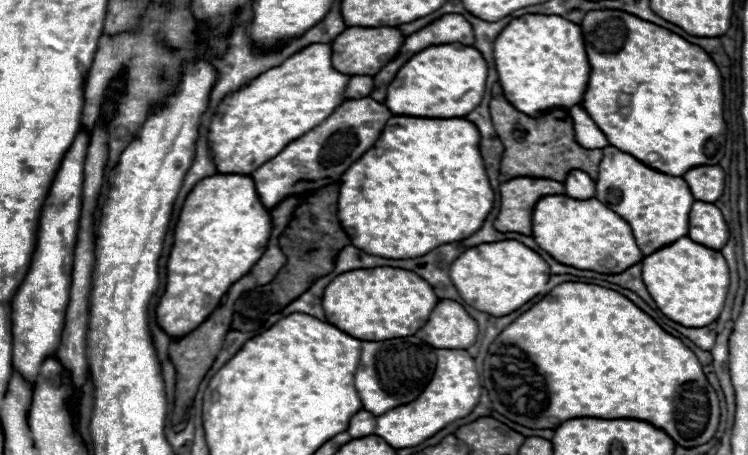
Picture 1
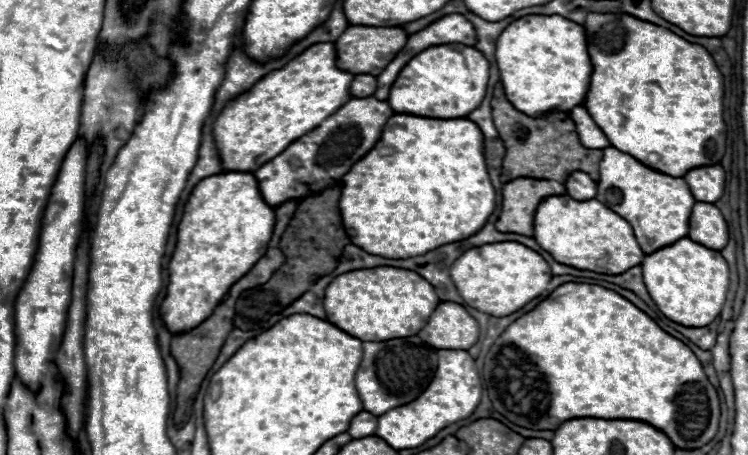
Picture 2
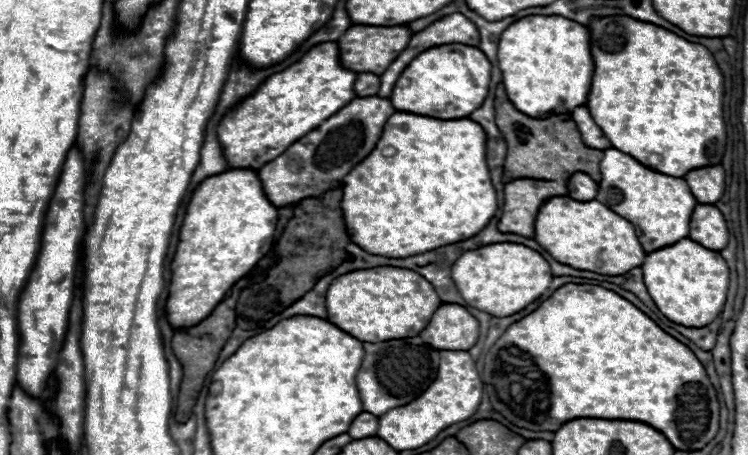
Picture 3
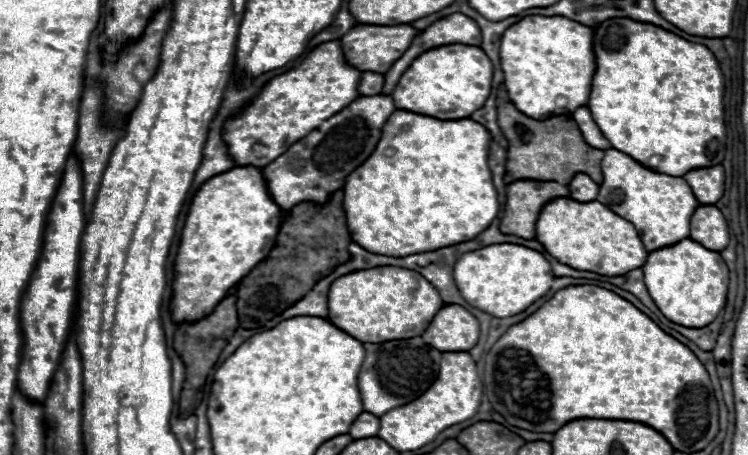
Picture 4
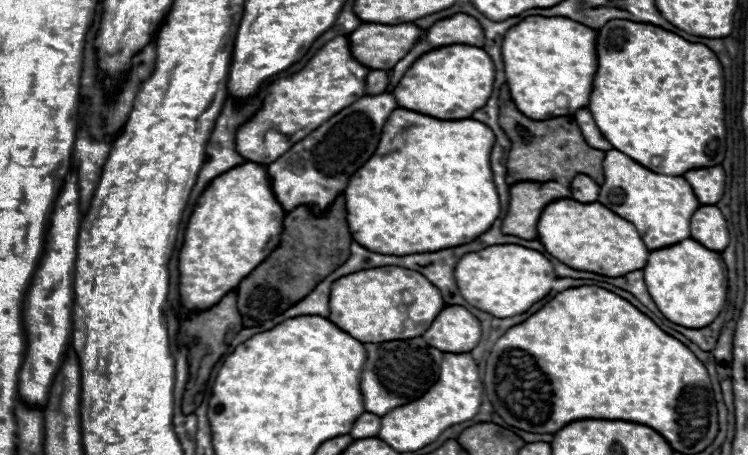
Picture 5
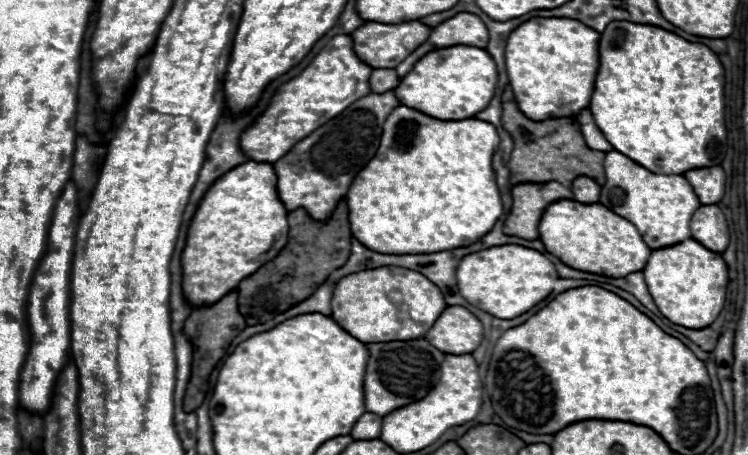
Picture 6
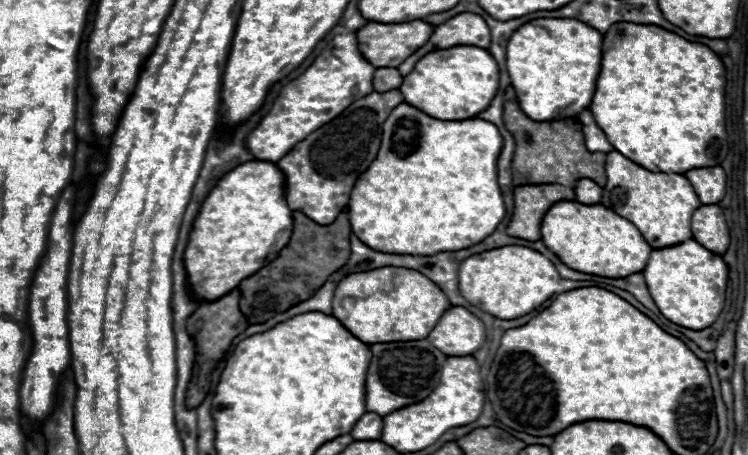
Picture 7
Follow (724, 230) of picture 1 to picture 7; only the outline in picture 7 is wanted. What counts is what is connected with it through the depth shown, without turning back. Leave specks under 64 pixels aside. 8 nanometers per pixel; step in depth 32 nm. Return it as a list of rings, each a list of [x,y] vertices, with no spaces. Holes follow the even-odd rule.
[[[716,204],[700,206],[700,210],[692,214],[692,238],[710,252],[716,252],[720,256],[726,254],[730,232],[724,214]]]

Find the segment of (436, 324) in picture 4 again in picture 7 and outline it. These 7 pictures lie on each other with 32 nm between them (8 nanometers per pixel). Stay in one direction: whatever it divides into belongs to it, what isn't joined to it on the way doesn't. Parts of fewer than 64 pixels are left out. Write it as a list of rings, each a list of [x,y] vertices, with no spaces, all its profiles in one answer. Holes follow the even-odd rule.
[[[454,306],[440,318],[428,342],[440,348],[446,356],[472,356],[486,342],[484,322],[462,306]]]

